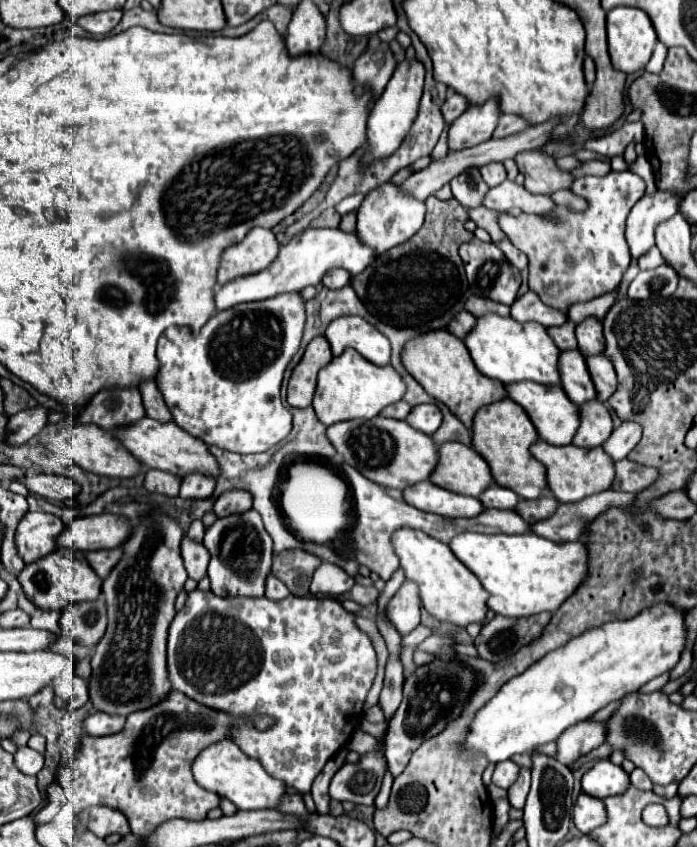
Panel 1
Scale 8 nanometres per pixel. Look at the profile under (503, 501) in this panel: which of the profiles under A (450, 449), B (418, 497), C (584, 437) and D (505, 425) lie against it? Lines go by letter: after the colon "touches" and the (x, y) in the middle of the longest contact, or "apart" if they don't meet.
A: touches (485, 488)
B: touches (480, 502)
C: apart
D: touches (507, 488)

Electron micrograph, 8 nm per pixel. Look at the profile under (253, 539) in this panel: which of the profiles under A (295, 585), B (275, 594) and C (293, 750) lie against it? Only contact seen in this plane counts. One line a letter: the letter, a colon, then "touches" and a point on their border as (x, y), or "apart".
A: touches (271, 564)
B: touches (265, 584)
C: touches (235, 597)

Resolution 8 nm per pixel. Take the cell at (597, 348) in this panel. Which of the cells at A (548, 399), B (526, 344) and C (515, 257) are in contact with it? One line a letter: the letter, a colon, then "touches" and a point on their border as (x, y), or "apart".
A: apart
B: apart
C: apart

